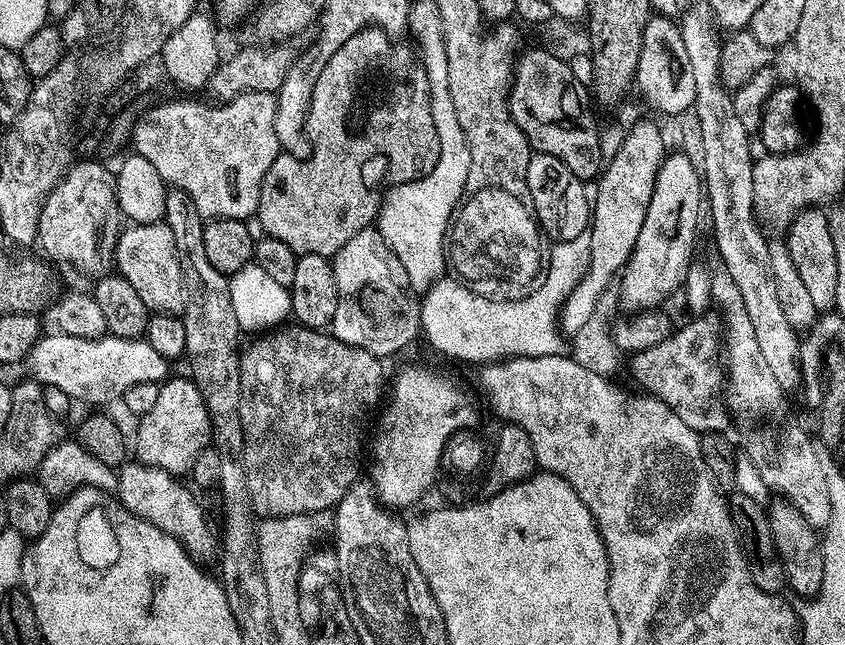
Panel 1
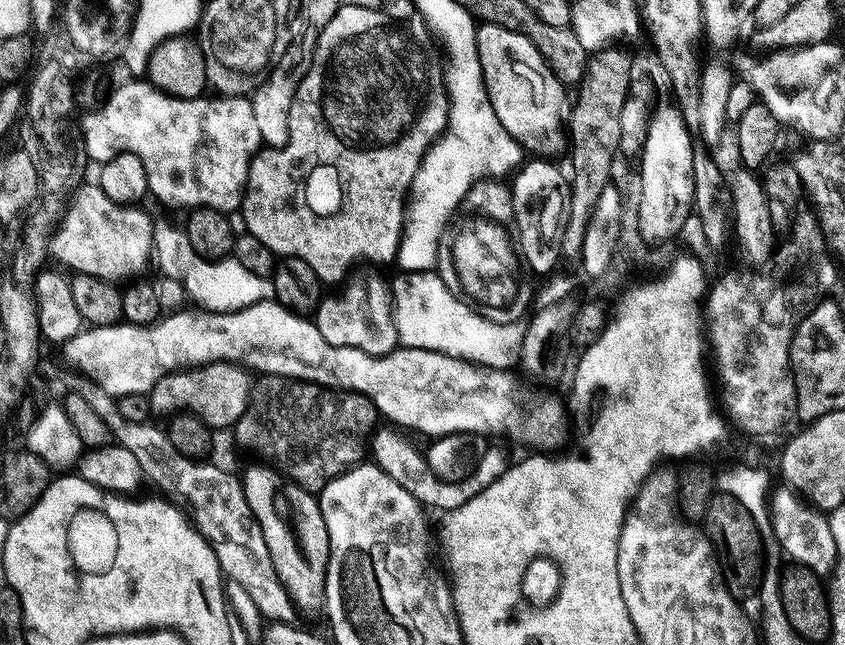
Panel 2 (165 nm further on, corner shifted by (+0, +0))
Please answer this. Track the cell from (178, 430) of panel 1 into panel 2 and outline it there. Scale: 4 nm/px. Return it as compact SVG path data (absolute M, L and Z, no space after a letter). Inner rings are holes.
M203 364L200 368L170 372L163 376L147 393L147 398L152 403L153 413L161 412L165 418L173 414L191 414L213 430L231 429L248 405L248 376L249 373L239 364Z

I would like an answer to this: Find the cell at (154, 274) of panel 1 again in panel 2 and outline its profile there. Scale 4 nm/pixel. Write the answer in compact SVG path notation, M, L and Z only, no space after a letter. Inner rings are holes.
M81 183L75 189L70 203L62 213L58 227L52 233L51 255L65 264L65 269L73 268L73 273L81 276L97 276L113 282L131 281L153 259L156 229L143 207L125 206L110 202L100 189L99 183Z

